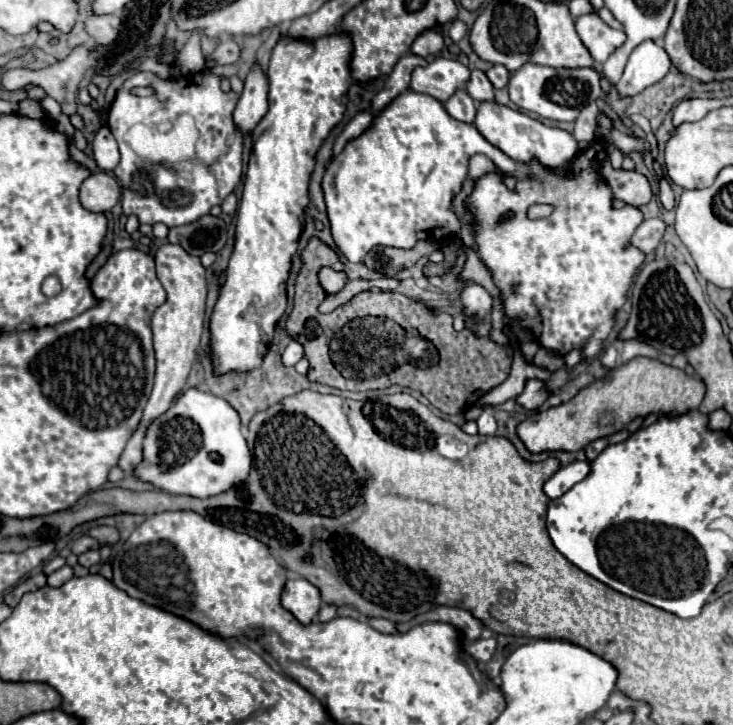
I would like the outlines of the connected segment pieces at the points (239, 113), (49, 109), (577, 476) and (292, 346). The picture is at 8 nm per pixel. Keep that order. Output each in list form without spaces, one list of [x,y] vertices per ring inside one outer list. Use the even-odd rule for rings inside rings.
[[[255,65],[245,79],[245,89],[243,89],[237,109],[233,113],[233,121],[243,135],[251,135],[253,129],[259,125],[259,121],[265,117],[267,87],[269,87],[267,77],[259,69],[259,65]]]
[[[45,97],[45,99],[41,101],[41,109],[43,109],[45,115],[47,115],[49,119],[53,119],[53,121],[61,115],[61,107],[59,107],[59,103],[57,103],[55,99],[51,99],[51,97]]]
[[[575,461],[567,467],[561,467],[547,483],[545,483],[545,493],[549,499],[561,497],[565,491],[569,491],[573,485],[577,485],[581,479],[585,479],[591,473],[591,463],[589,461]]]
[[[293,339],[293,341],[287,345],[287,349],[283,351],[283,363],[285,363],[285,365],[295,365],[301,357],[303,357],[303,345],[301,345],[297,339]]]

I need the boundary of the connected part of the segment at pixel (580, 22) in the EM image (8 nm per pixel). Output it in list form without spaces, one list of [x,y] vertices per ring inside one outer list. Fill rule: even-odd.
[[[597,13],[581,15],[577,19],[577,35],[595,63],[605,63],[613,49],[617,49],[625,41],[625,33],[611,29],[603,19],[597,17]]]

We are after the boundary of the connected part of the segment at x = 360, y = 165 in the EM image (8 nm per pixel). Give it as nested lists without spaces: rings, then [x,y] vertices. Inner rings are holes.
[[[411,89],[393,99],[391,105],[373,119],[373,125],[361,137],[347,143],[345,149],[341,151],[341,159],[337,157],[327,167],[323,177],[323,191],[331,235],[337,249],[351,263],[361,261],[375,245],[411,249],[417,241],[435,241],[435,233],[441,231],[457,235],[461,229],[461,221],[455,215],[451,203],[453,197],[461,191],[463,181],[467,179],[467,165],[473,155],[487,155],[501,173],[517,171],[517,163],[511,161],[505,153],[497,151],[475,129],[475,125],[453,119],[437,99]]]

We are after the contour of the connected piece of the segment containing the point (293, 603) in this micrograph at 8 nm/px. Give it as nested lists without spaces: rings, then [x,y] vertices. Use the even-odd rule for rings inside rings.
[[[289,579],[281,595],[281,605],[291,611],[301,625],[309,625],[321,607],[319,591],[307,579]]]

